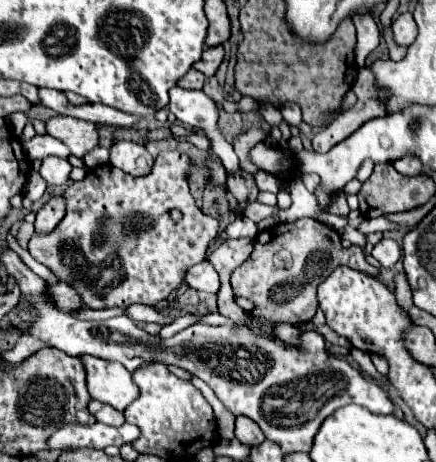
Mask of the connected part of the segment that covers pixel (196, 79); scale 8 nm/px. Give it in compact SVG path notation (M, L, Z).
M191 68L181 80L177 86L181 88L189 88L189 90L201 90L205 84L205 76L201 76L201 72L197 72L195 68Z

